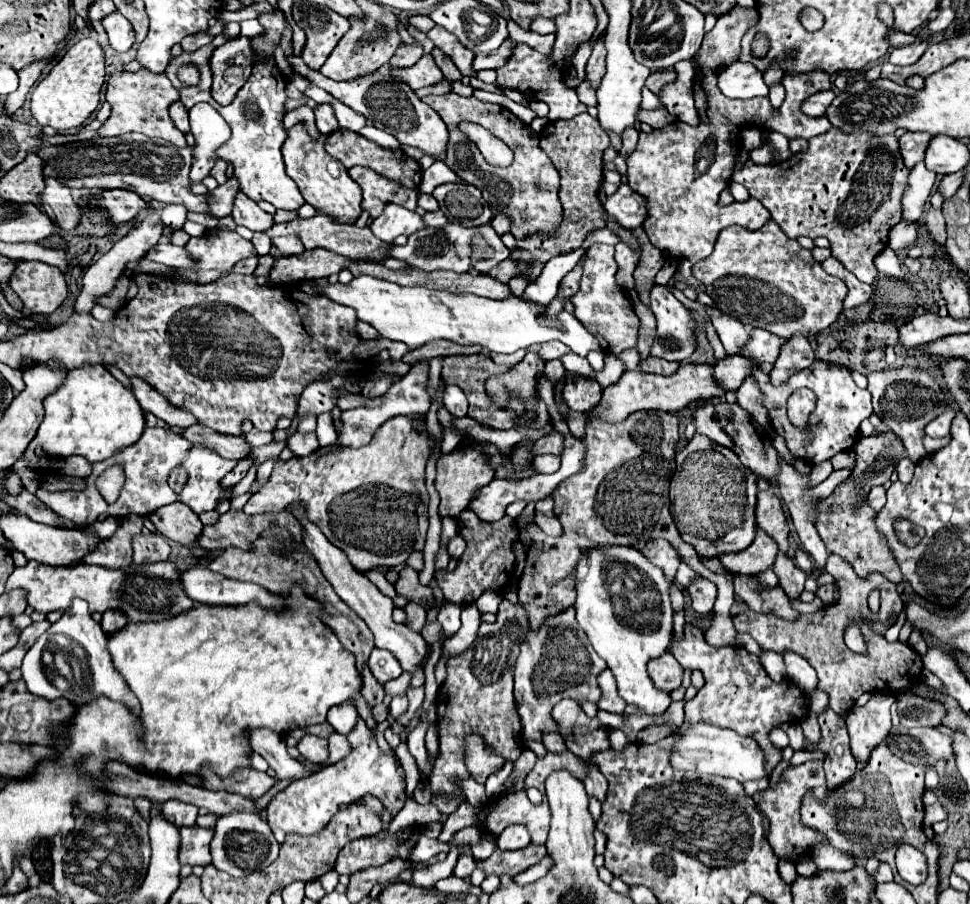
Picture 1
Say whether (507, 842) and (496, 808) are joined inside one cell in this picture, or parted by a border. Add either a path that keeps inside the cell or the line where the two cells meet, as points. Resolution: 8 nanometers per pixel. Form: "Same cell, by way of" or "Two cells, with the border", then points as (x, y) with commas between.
Two cells, with the border (498, 836), (501, 835), (501, 833), (507, 827), (509, 827), (509, 825), (521, 824), (527, 828), (527, 831), (529, 831), (532, 839), (532, 844)

